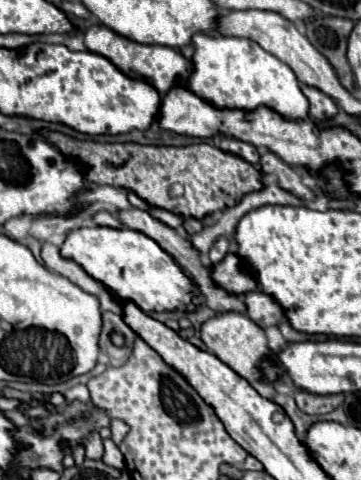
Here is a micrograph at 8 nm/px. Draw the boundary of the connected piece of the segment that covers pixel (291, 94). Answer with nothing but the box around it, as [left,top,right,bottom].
[188,33,308,119]

